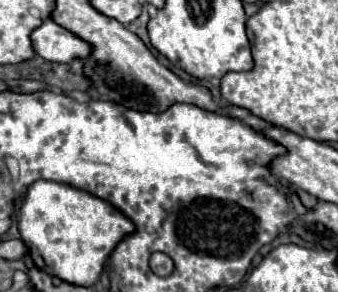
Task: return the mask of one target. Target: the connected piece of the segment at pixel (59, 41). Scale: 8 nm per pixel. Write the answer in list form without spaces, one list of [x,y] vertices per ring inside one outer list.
[[[46,18],[38,28],[34,28],[30,40],[34,52],[50,62],[72,62],[74,58],[84,58],[90,52],[84,40],[58,26],[52,18]]]

